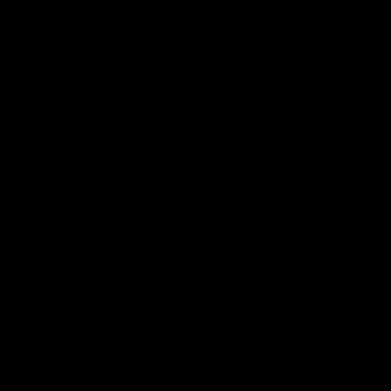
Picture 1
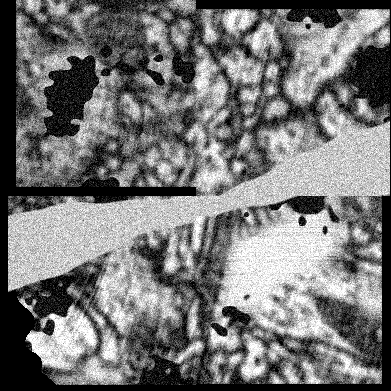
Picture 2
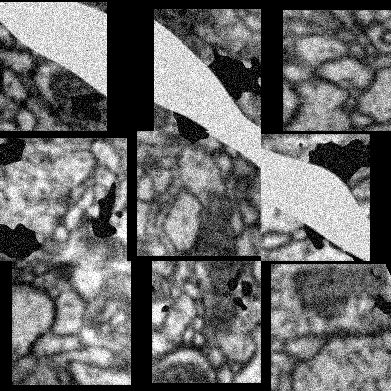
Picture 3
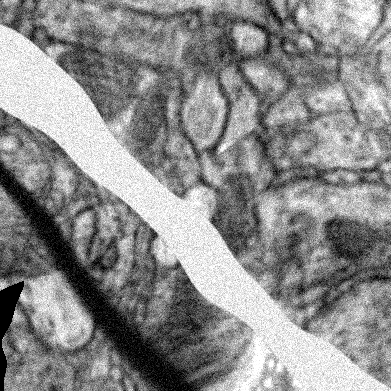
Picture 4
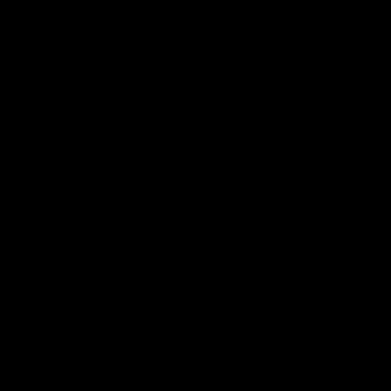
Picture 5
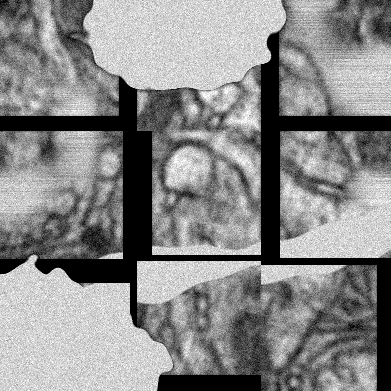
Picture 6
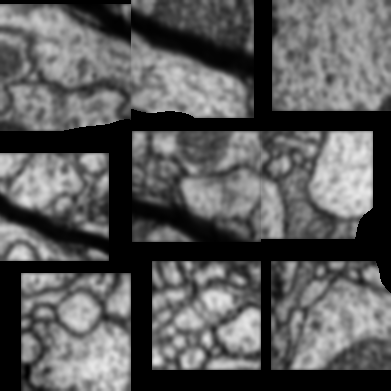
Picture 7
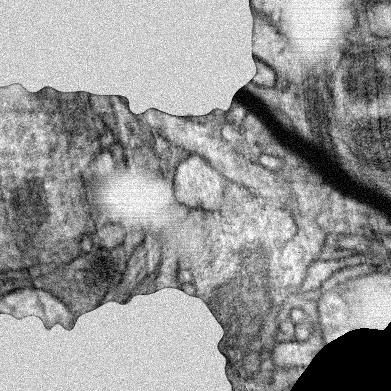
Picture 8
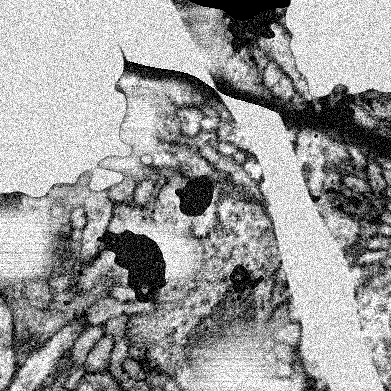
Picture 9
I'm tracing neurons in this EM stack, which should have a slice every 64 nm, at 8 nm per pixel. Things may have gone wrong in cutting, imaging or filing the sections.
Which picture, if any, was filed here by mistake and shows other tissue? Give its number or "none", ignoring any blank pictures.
7

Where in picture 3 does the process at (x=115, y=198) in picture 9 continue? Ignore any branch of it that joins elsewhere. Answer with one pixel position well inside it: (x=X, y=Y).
(x=144, y=192)

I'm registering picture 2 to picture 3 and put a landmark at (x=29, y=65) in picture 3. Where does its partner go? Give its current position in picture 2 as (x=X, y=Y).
(x=60, y=8)

